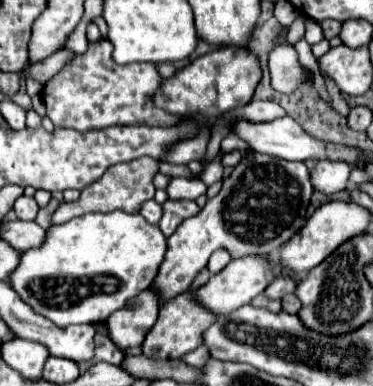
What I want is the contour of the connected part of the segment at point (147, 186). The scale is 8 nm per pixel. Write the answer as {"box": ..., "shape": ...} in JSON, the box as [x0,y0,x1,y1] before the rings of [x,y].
{"box":[50,156,158,224],"shape":[[[142,156],[136,160],[130,160],[126,164],[118,164],[112,166],[110,172],[106,172],[100,180],[92,182],[90,186],[86,186],[80,194],[80,198],[76,202],[62,202],[58,206],[58,210],[52,214],[50,224],[64,224],[76,216],[82,216],[86,212],[112,212],[112,210],[124,210],[124,212],[138,212],[140,204],[144,200],[154,198],[154,184],[152,178],[158,172],[158,162],[152,160],[150,156]]]}

